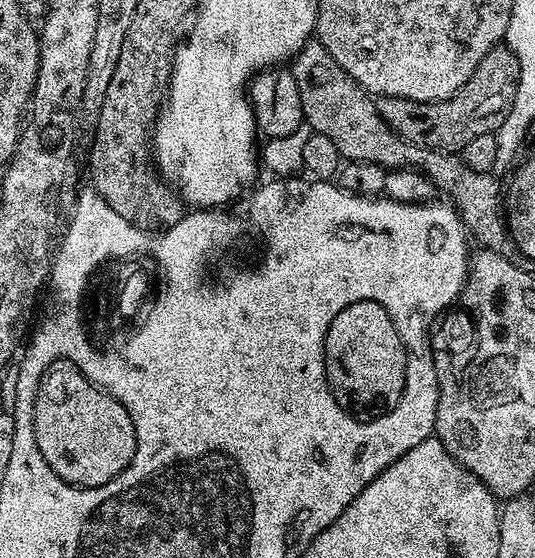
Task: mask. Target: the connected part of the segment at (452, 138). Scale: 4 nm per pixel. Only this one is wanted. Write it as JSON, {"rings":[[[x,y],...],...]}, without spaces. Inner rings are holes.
{"rings":[[[499,44],[480,60],[476,72],[448,100],[417,102],[403,98],[377,99],[378,115],[404,140],[429,150],[462,152],[476,136],[494,134],[514,107],[518,87],[518,60],[505,45]]]}

